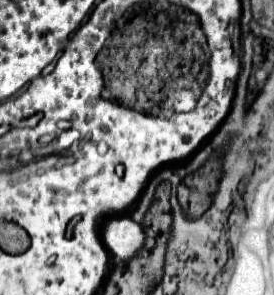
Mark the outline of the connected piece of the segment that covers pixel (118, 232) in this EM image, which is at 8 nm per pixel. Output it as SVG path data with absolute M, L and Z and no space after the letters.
M107 217L101 227L101 239L111 255L119 259L131 259L141 247L145 235L141 225L137 225L131 217Z

